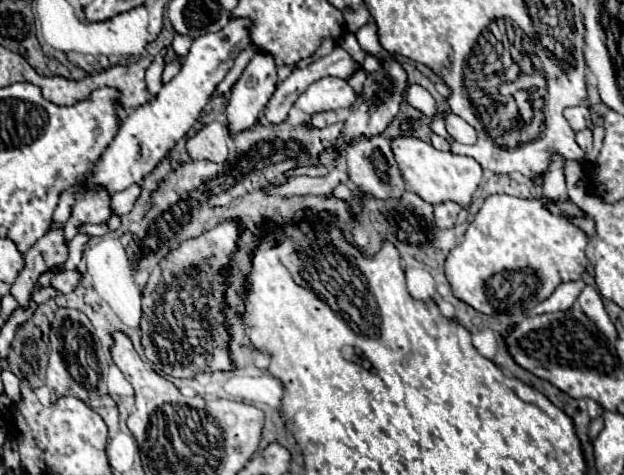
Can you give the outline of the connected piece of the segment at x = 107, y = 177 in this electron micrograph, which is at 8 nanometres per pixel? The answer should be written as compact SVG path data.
M230 19L222 31L208 33L196 39L190 47L190 53L184 59L180 73L162 87L154 103L138 107L130 117L126 117L120 123L118 135L88 175L90 185L106 185L110 193L116 193L124 191L132 183L140 183L192 129L206 103L210 101L216 83L220 83L226 77L236 55L248 45L250 39L246 19Z

